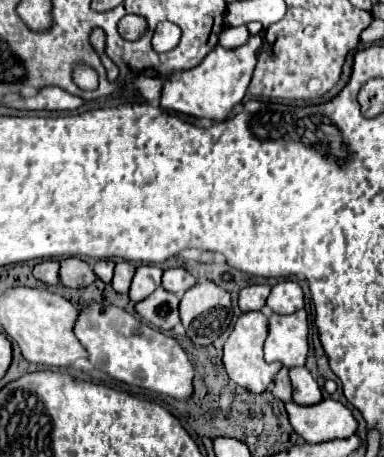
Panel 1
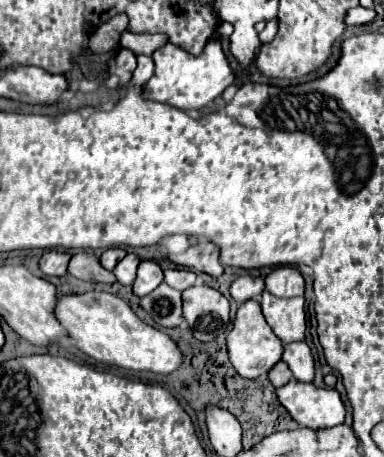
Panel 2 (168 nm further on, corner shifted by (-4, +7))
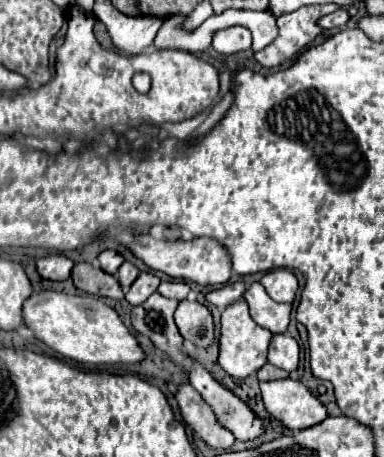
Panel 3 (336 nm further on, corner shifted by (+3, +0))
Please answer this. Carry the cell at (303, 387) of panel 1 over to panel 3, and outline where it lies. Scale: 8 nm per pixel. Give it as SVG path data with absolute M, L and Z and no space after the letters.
M275 334L269 346L269 364L295 372L299 366L299 344L289 334Z

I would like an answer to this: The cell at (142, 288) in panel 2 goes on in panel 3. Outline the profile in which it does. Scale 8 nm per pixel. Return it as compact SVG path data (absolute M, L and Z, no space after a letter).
M141 272L139 276L137 276L137 280L133 282L133 286L131 286L131 290L127 292L127 296L125 296L125 300L129 302L129 304L141 304L141 302L145 302L155 290L157 290L157 286L159 286L159 278L155 276L155 274L151 274L151 272Z

